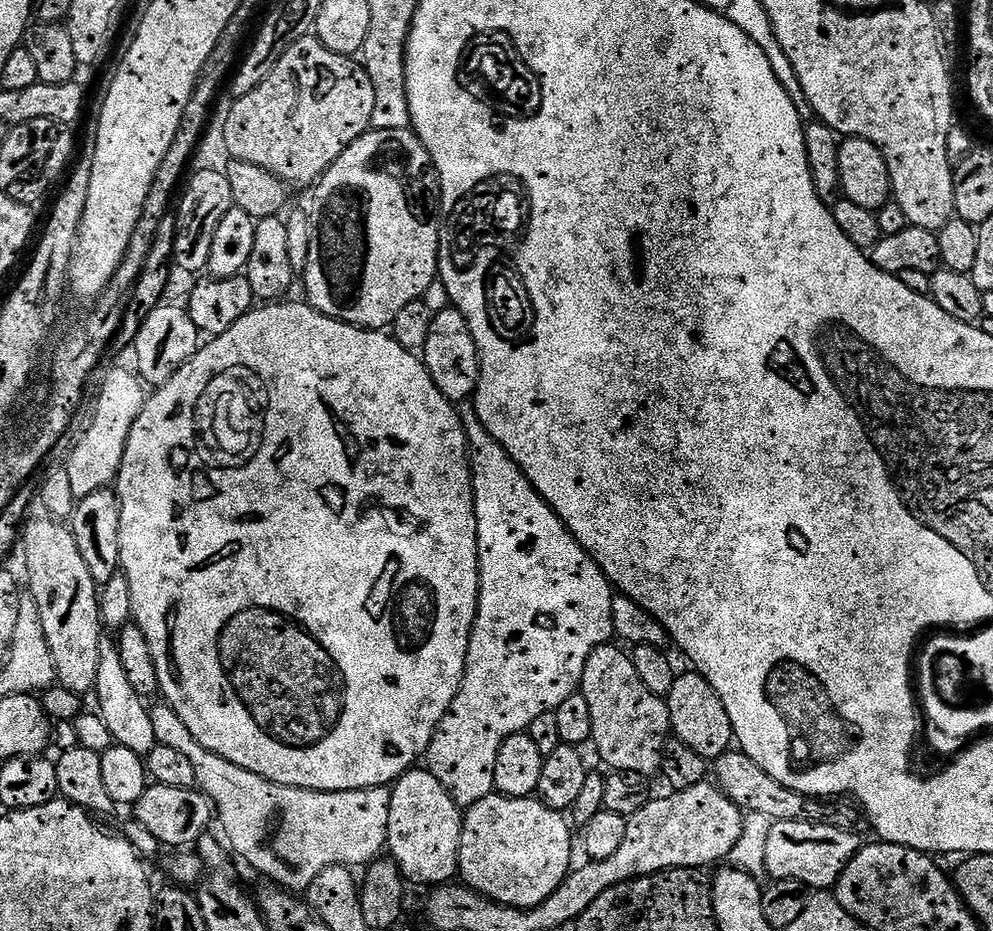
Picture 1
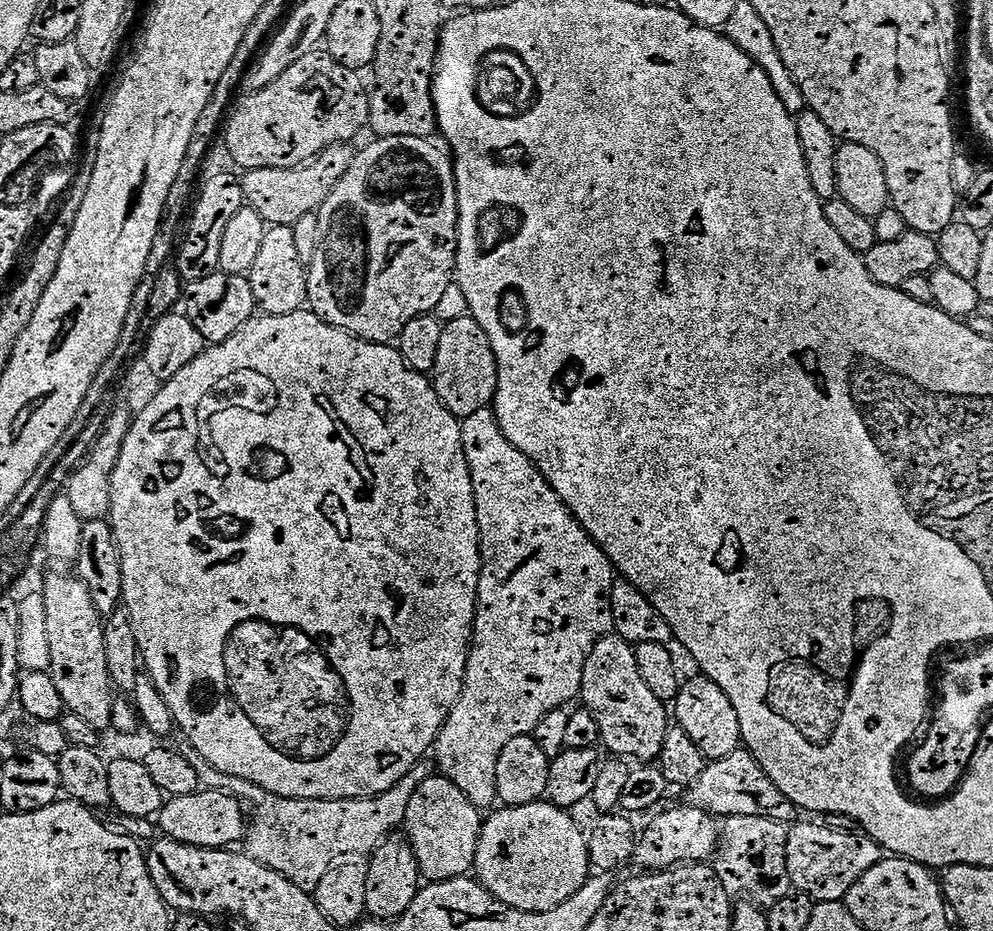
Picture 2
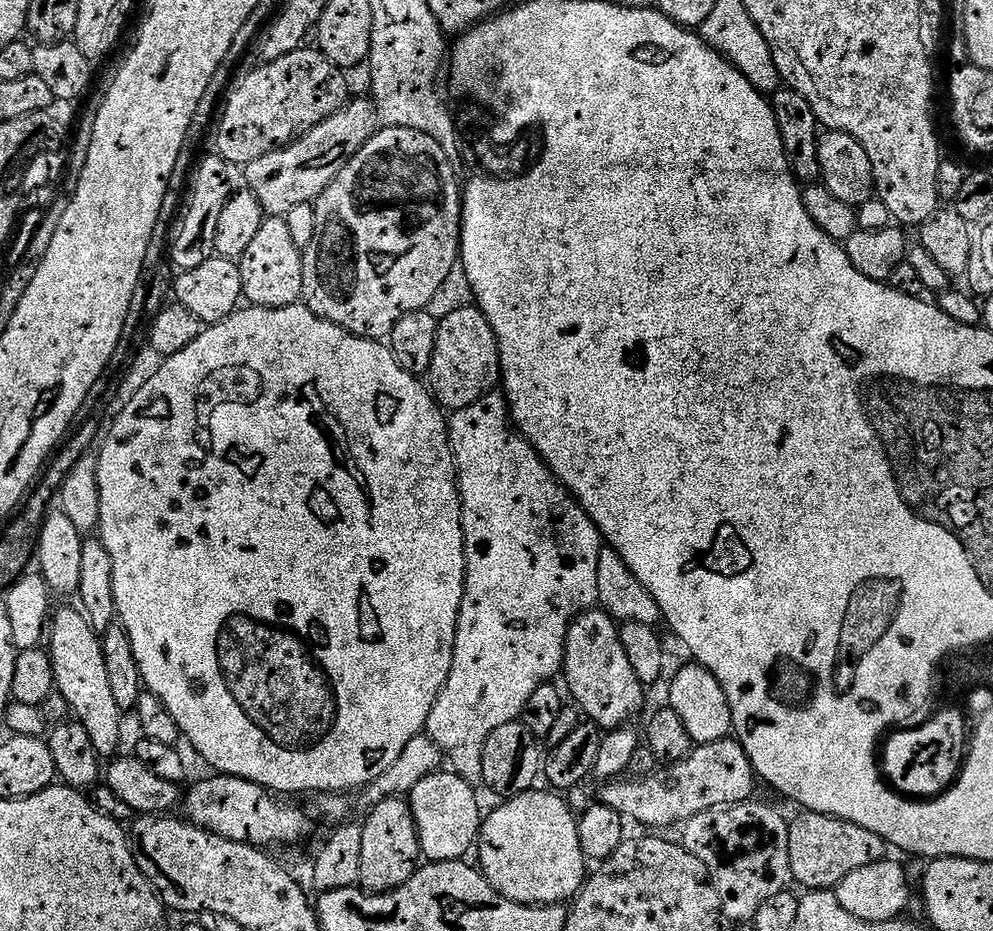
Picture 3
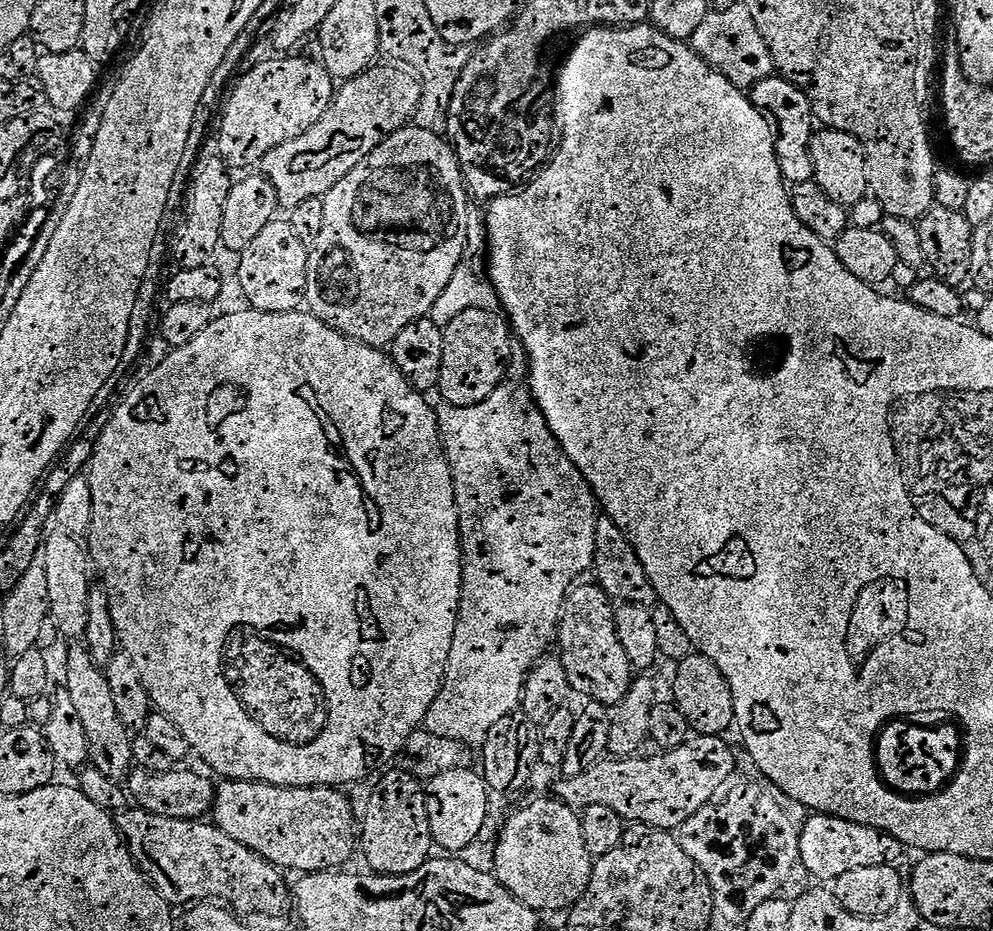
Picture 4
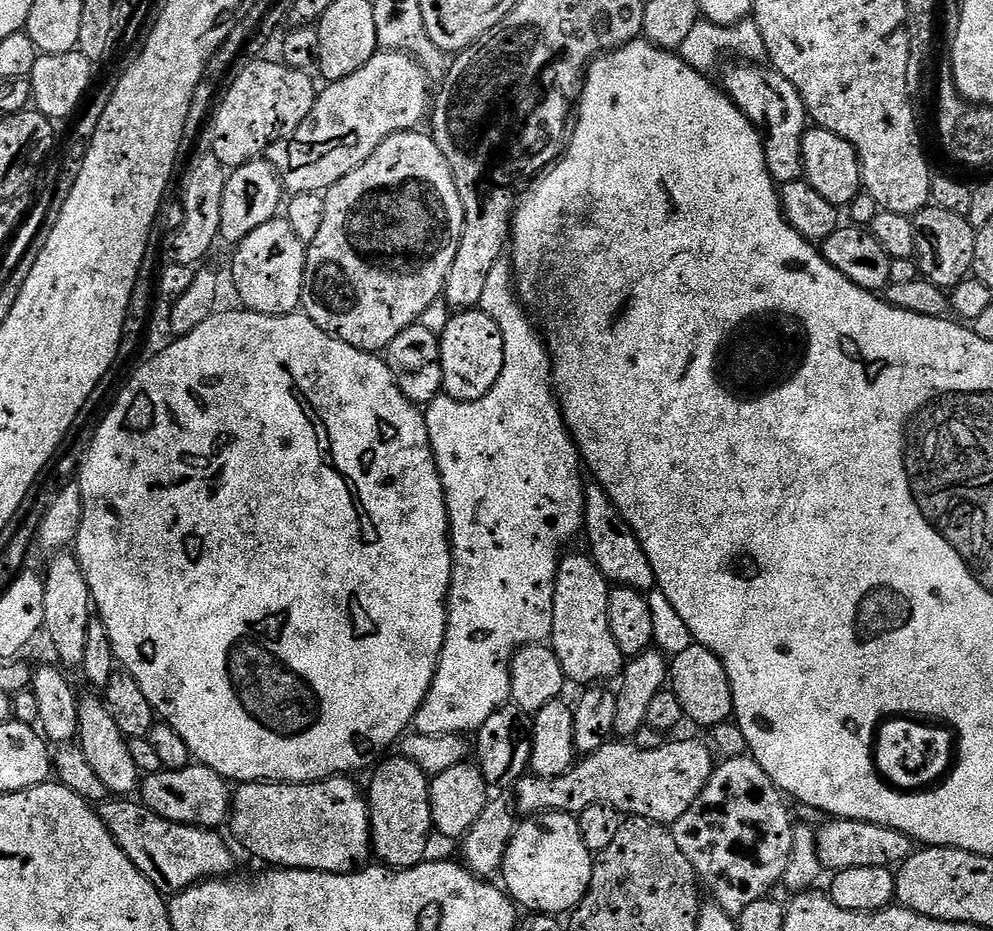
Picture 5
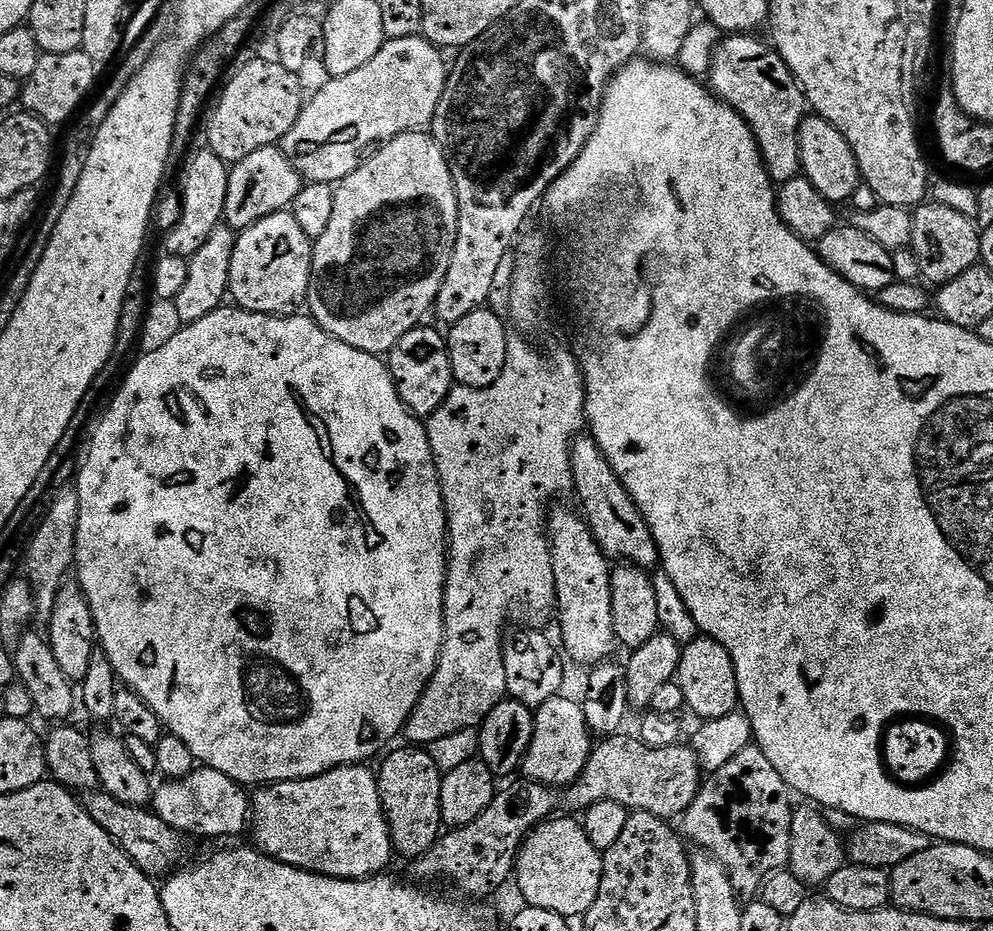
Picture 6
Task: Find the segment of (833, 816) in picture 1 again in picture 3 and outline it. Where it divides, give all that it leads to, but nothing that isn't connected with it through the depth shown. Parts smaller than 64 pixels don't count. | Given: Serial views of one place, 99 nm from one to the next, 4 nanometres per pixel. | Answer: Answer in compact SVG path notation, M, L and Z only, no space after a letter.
M735 738L693 747L687 759L665 768L665 772L648 776L645 780L625 779L623 782L605 783L601 787L604 789L600 792L599 803L616 811L625 821L645 824L648 830L660 830L656 828L683 825L690 818L709 812L711 808L747 804L753 799L752 791L758 785L750 758Z

